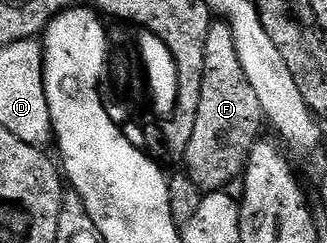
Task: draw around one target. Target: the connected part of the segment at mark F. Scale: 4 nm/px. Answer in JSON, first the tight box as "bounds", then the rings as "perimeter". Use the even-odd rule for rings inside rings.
{"bounds":[183,20,266,192],"perimeter":[[[217,20],[210,25],[205,45],[203,60],[203,88],[199,96],[199,112],[195,116],[195,132],[191,132],[191,144],[187,144],[187,152],[183,155],[184,169],[194,184],[203,192],[217,192],[228,182],[242,177],[245,165],[249,162],[251,148],[262,137],[261,122],[266,121],[259,104],[259,96],[251,84],[247,84],[247,76],[243,76],[243,64],[239,64],[239,52],[235,52],[235,36],[231,36],[231,28],[224,20]]]}

